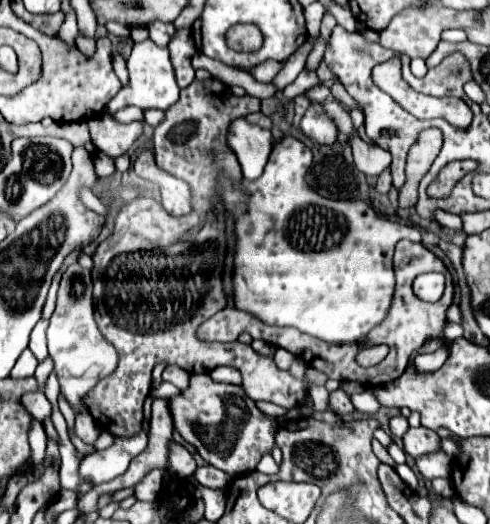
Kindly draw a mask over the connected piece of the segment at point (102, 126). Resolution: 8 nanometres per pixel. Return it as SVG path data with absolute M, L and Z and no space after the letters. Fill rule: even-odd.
M102 114L90 120L88 126L90 126L92 144L96 146L96 150L100 150L110 158L126 154L128 148L142 134L142 122L132 122L128 126L122 126L116 120L112 120L108 114Z

